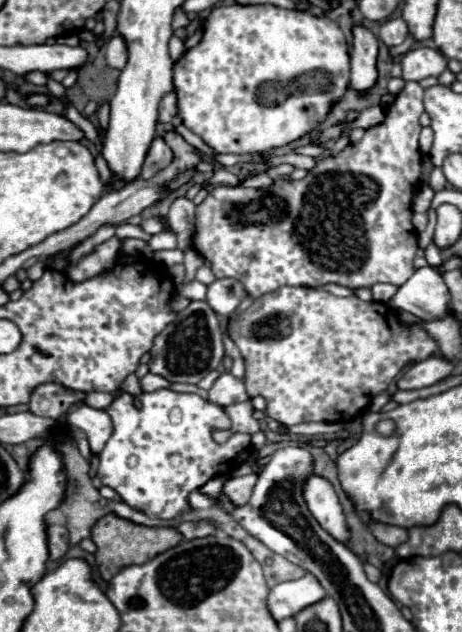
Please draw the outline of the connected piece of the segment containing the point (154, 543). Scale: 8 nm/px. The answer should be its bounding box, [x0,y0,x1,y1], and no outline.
[91,515,181,581]

